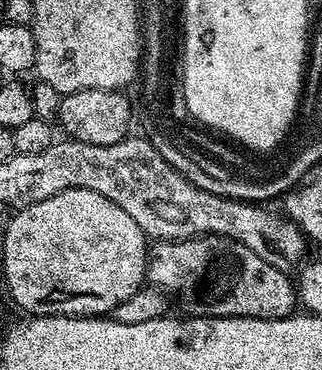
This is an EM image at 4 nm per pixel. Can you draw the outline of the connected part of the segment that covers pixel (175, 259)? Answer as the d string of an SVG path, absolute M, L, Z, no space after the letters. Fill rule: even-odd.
M192 236L190 240L159 240L150 247L145 267L146 281L154 288L175 298L186 308L189 316L242 316L260 320L281 320L298 311L297 285L284 268L263 262L255 250L247 250L243 242L226 236Z

